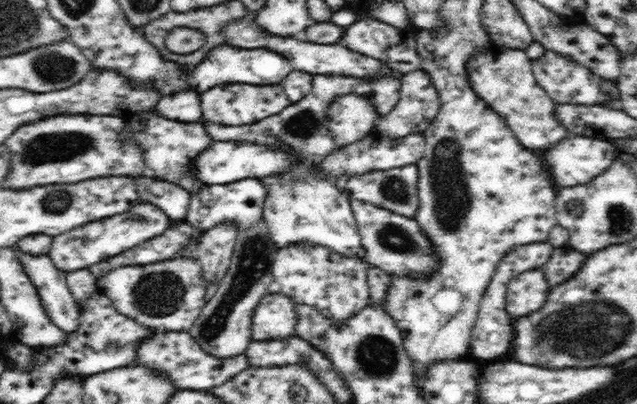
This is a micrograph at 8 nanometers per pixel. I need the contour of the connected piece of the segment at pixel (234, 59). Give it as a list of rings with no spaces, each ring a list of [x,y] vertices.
[[[228,45],[212,49],[206,59],[202,59],[197,64],[196,71],[192,71],[190,82],[196,85],[198,93],[206,91],[214,85],[224,85],[224,83],[250,83],[250,85],[276,85],[280,83],[290,71],[292,65],[288,59],[274,51],[234,51]]]

